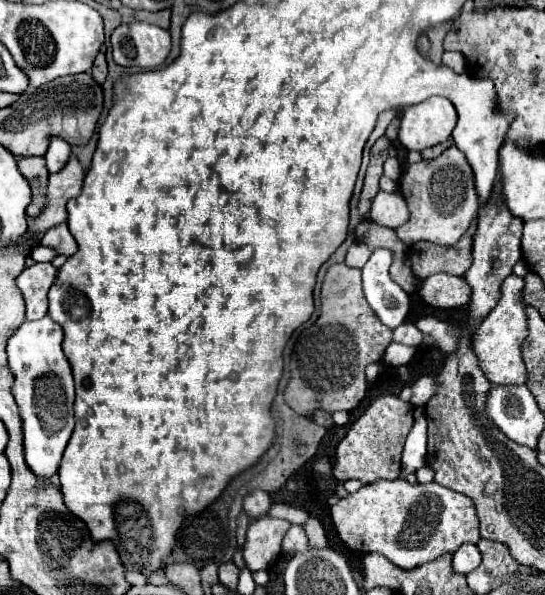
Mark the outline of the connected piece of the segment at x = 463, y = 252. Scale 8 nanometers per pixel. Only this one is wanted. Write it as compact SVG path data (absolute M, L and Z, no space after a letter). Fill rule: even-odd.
M464 233L456 247L416 243L410 247L410 261L412 271L420 281L436 273L464 275L472 265L472 235Z

